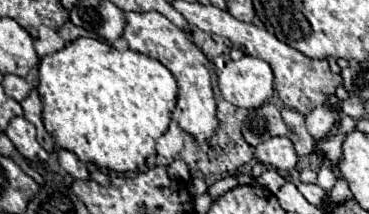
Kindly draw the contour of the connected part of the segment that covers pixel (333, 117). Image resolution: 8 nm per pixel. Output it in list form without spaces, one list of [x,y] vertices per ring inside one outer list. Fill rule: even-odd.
[[[319,106],[317,110],[309,112],[305,116],[305,124],[307,124],[307,130],[309,134],[317,140],[317,138],[323,138],[333,126],[335,122],[341,118],[341,112],[339,108],[329,108],[329,106]]]

